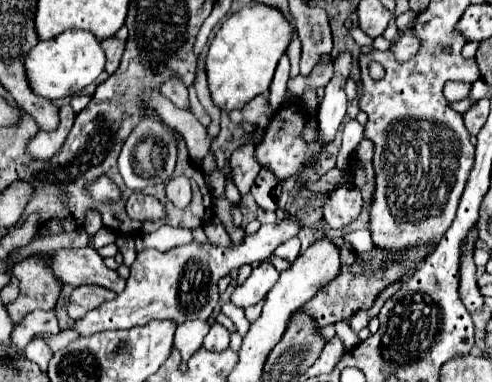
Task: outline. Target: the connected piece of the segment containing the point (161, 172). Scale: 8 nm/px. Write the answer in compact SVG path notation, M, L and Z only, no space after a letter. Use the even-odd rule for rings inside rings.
M143 120L135 126L133 134L129 134L129 138L123 144L123 154L119 154L119 172L127 188L141 192L147 186L167 184L173 178L175 160L177 160L177 144L173 134L159 122Z

